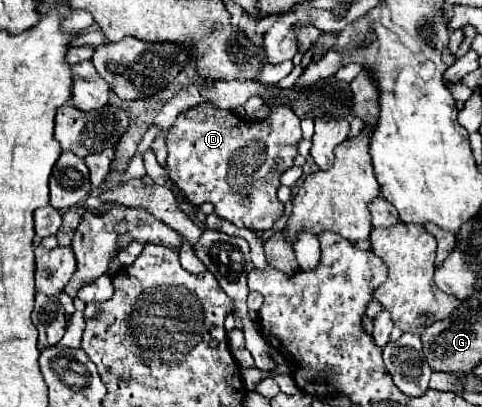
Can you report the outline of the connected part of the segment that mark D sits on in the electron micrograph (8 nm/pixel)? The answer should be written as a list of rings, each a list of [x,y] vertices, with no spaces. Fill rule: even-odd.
[[[211,105],[193,107],[185,113],[181,113],[173,127],[169,127],[167,135],[167,169],[169,177],[185,197],[195,203],[213,203],[215,213],[237,227],[249,227],[251,231],[263,233],[273,227],[273,223],[283,215],[283,203],[277,199],[279,189],[279,177],[293,165],[293,157],[297,155],[297,143],[301,139],[301,127],[299,117],[289,105],[269,105],[271,113],[267,119],[251,123],[243,117],[237,117],[231,111],[215,109]]]

